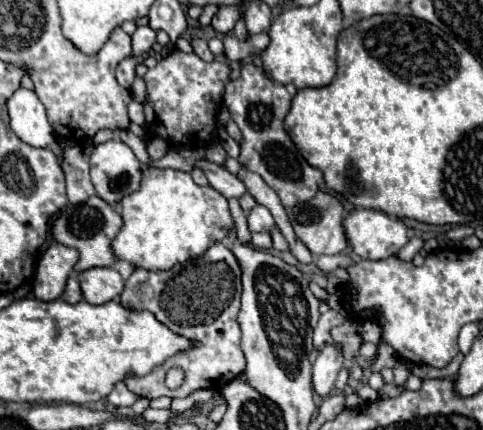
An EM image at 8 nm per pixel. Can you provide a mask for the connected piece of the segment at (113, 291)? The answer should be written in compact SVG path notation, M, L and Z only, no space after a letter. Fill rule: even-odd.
M112 266L84 270L78 276L78 280L80 280L80 288L82 288L82 294L84 294L84 300L88 304L110 302L124 288L124 282L122 282L118 270L112 268Z

